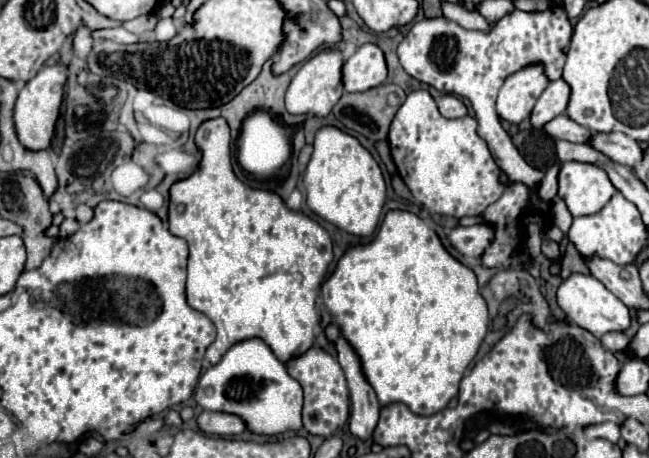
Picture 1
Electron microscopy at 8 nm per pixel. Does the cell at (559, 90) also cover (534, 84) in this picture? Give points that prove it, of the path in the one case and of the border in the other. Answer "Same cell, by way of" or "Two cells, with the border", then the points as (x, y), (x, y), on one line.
Two cells, with the border (530, 117), (533, 108), (535, 107), (537, 100), (539, 99), (539, 96), (543, 94), (545, 88), (547, 88), (550, 81)

